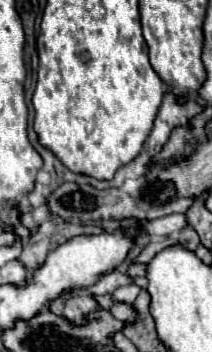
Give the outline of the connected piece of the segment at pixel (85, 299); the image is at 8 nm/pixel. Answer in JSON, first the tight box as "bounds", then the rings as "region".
{"bounds":[63,296,99,324],"region":[[[71,296],[71,298],[65,300],[63,314],[69,320],[77,320],[77,324],[81,324],[81,316],[85,316],[85,312],[91,312],[97,306],[99,304],[91,296]]]}

